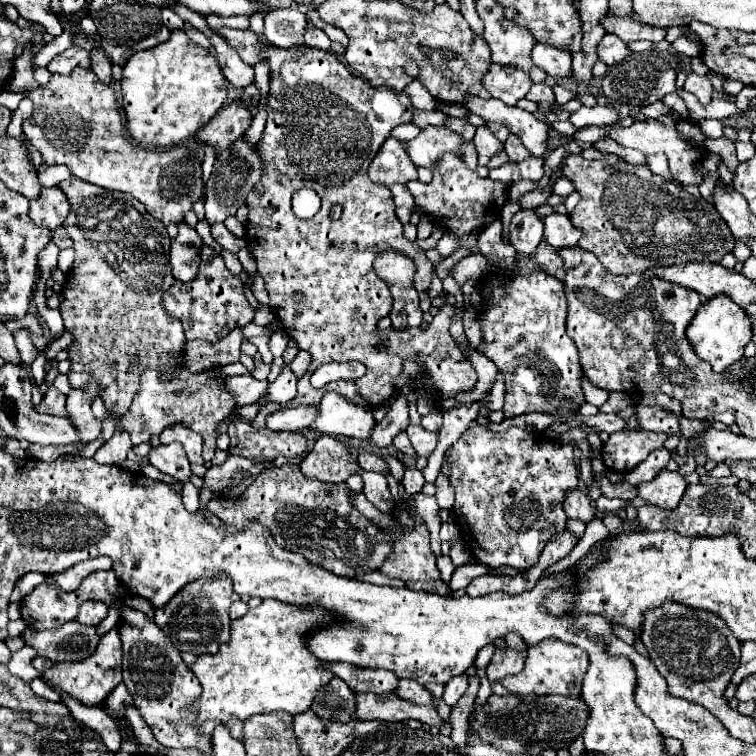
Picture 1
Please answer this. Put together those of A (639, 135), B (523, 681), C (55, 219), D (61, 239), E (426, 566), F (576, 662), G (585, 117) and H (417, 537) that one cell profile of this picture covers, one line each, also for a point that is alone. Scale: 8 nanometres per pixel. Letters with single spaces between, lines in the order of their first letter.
A
B F
C
D
E H
G

